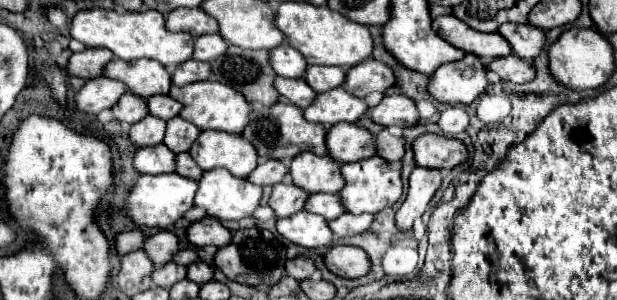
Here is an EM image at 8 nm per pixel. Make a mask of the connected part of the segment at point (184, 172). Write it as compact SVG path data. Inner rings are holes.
M186 152L186 154L178 154L176 156L176 174L192 178L192 180L200 180L202 170L196 166L196 162L192 160L192 156Z

